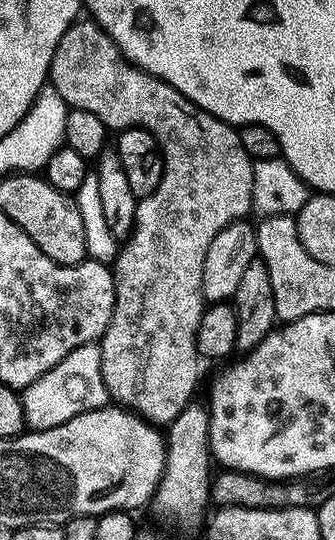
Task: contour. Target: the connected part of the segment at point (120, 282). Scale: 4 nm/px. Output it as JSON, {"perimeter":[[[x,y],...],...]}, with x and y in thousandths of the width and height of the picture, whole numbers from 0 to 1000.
{"perimeter":[[[281,39],[221,43],[194,61],[194,69],[182,69],[182,83],[170,83],[170,98],[158,106],[146,154],[149,159],[170,165],[170,172],[182,172],[182,180],[200,189],[203,200],[254,202],[254,209],[281,209],[287,217],[301,217],[301,224],[313,224],[322,244],[382,243],[388,235],[418,235],[436,243],[454,243],[481,269],[490,291],[499,293],[499,319],[469,350],[469,357],[457,357],[442,369],[418,374],[415,385],[406,387],[403,426],[388,441],[376,444],[373,456],[355,467],[352,480],[337,489],[343,578],[337,580],[337,594],[301,630],[307,646],[301,654],[301,683],[307,685],[307,704],[319,715],[322,733],[352,752],[382,761],[400,761],[415,774],[436,776],[442,783],[478,794],[507,793],[510,783],[528,780],[528,772],[540,772],[546,759],[573,752],[579,739],[570,737],[579,735],[582,722],[594,717],[594,678],[600,678],[600,667],[594,648],[588,646],[588,617],[600,609],[600,587],[612,574],[606,546],[612,483],[624,470],[627,456],[636,454],[648,435],[660,433],[675,420],[728,411],[743,400],[737,396],[752,396],[758,385],[761,302],[743,283],[734,281],[731,270],[722,269],[716,244],[704,237],[684,228],[660,226],[660,222],[636,217],[612,202],[591,198],[576,187],[555,183],[528,165],[516,165],[516,157],[457,143],[439,131],[418,131],[403,119],[388,117],[367,104],[355,85]]]}

